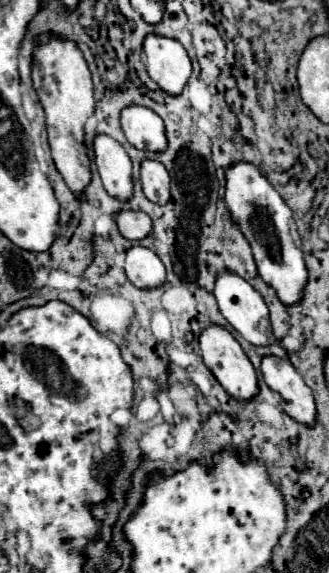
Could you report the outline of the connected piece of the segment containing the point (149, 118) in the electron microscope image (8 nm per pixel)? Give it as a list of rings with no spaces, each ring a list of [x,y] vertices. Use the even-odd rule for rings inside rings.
[[[128,106],[122,110],[120,122],[128,142],[134,148],[146,152],[164,152],[168,148],[164,130],[166,126],[154,110],[142,106]]]

